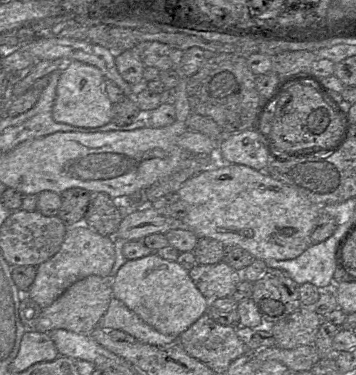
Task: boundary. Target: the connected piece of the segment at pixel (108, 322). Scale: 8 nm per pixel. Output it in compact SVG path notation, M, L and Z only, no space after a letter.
M114 297L110 301L108 310L100 319L98 327L123 331L139 342L157 347L168 347L177 342L178 338L156 331L133 313L122 301Z

